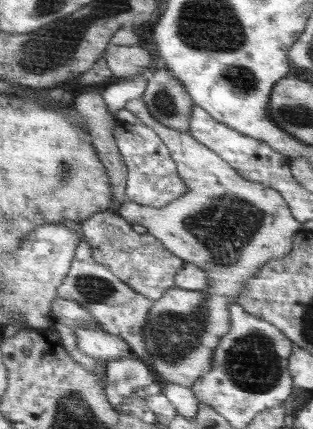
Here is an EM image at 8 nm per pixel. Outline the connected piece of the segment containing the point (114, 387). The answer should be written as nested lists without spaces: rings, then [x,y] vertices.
[[[125,357],[106,364],[106,388],[108,402],[113,407],[126,404],[138,389],[158,380],[151,366],[143,359]]]

